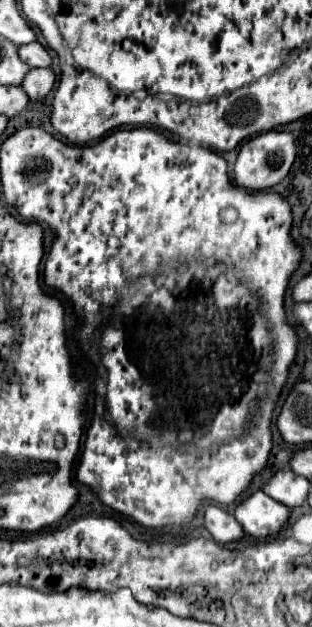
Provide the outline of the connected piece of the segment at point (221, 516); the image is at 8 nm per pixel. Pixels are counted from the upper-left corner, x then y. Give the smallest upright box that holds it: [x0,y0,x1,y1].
[205,504,245,544]

